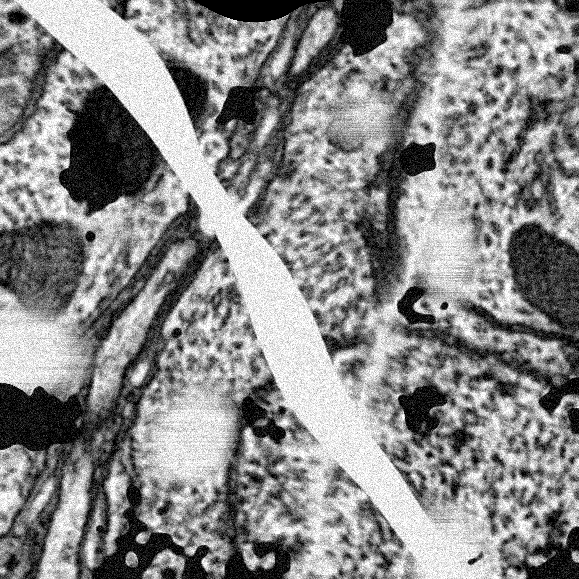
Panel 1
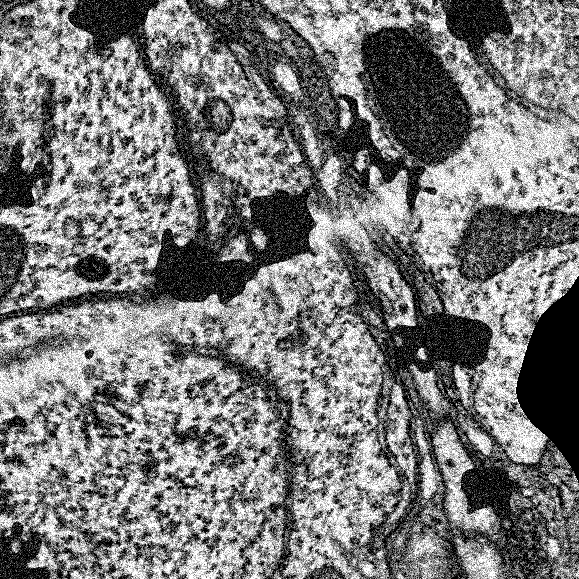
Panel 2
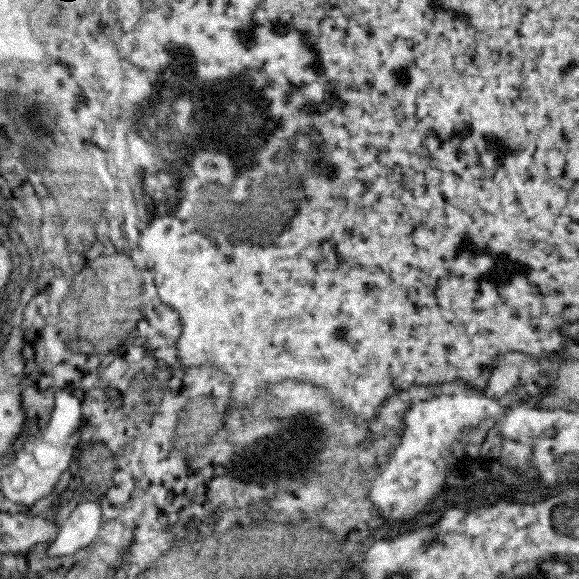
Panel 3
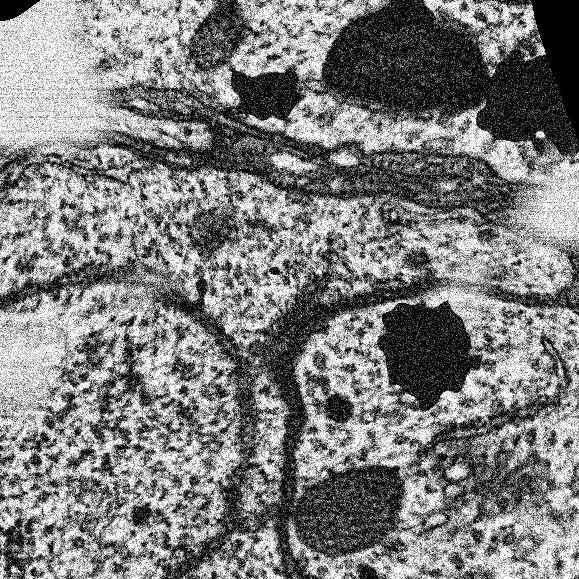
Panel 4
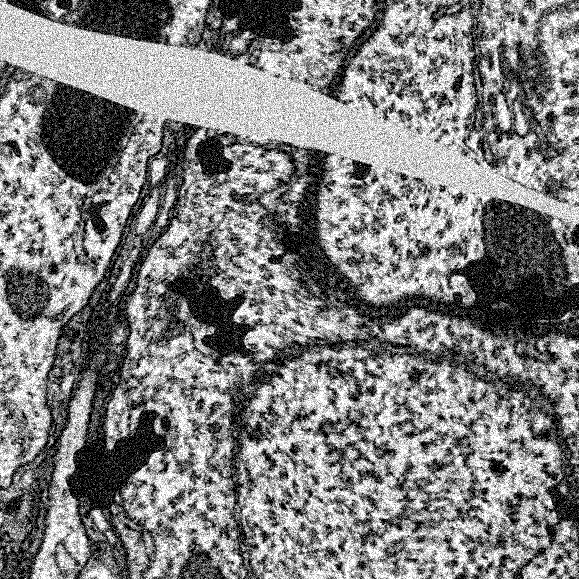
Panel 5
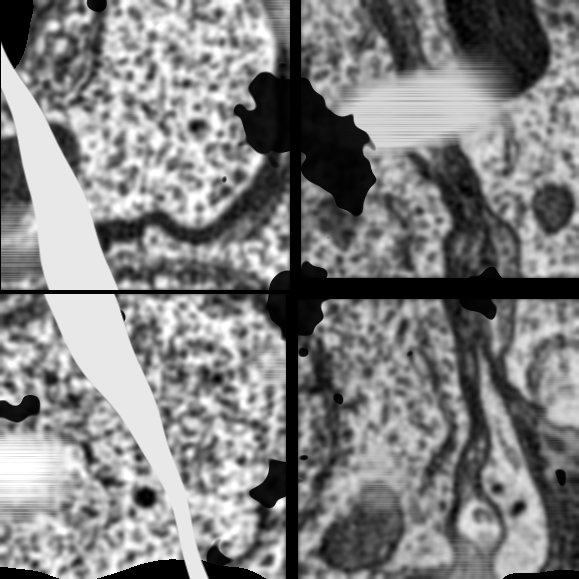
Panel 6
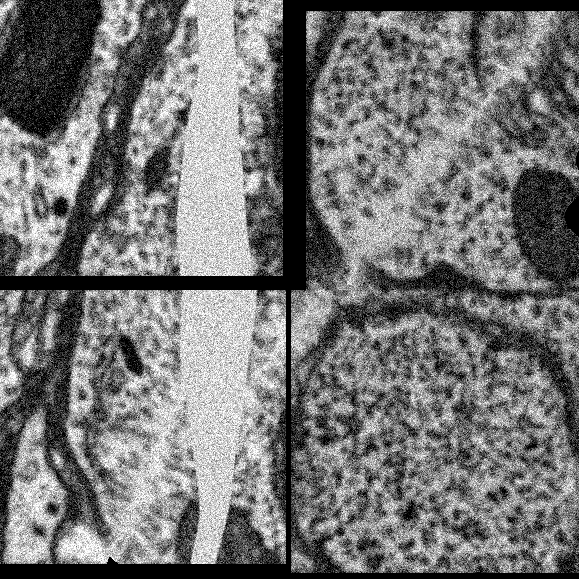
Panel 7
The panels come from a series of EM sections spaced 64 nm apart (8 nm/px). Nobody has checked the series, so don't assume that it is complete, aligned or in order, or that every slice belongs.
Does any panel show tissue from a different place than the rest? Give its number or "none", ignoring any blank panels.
3

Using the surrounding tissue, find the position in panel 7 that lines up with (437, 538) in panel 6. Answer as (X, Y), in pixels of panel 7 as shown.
(135, 558)

